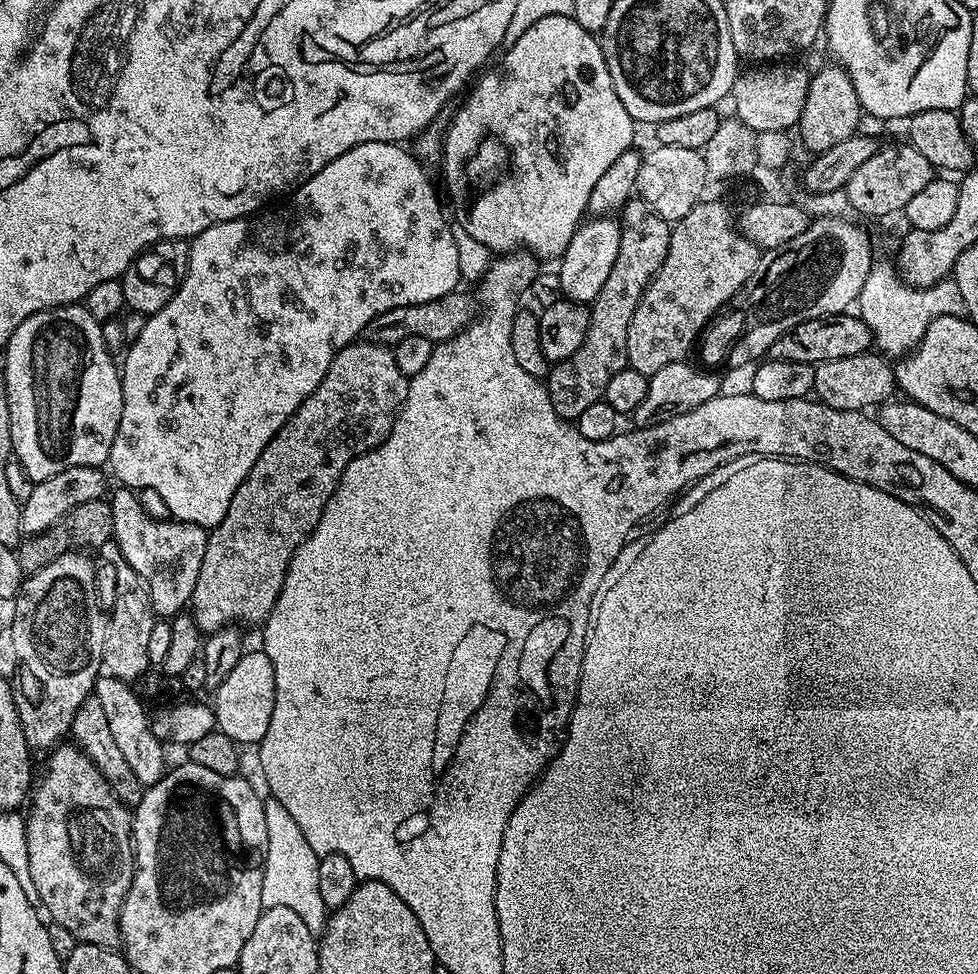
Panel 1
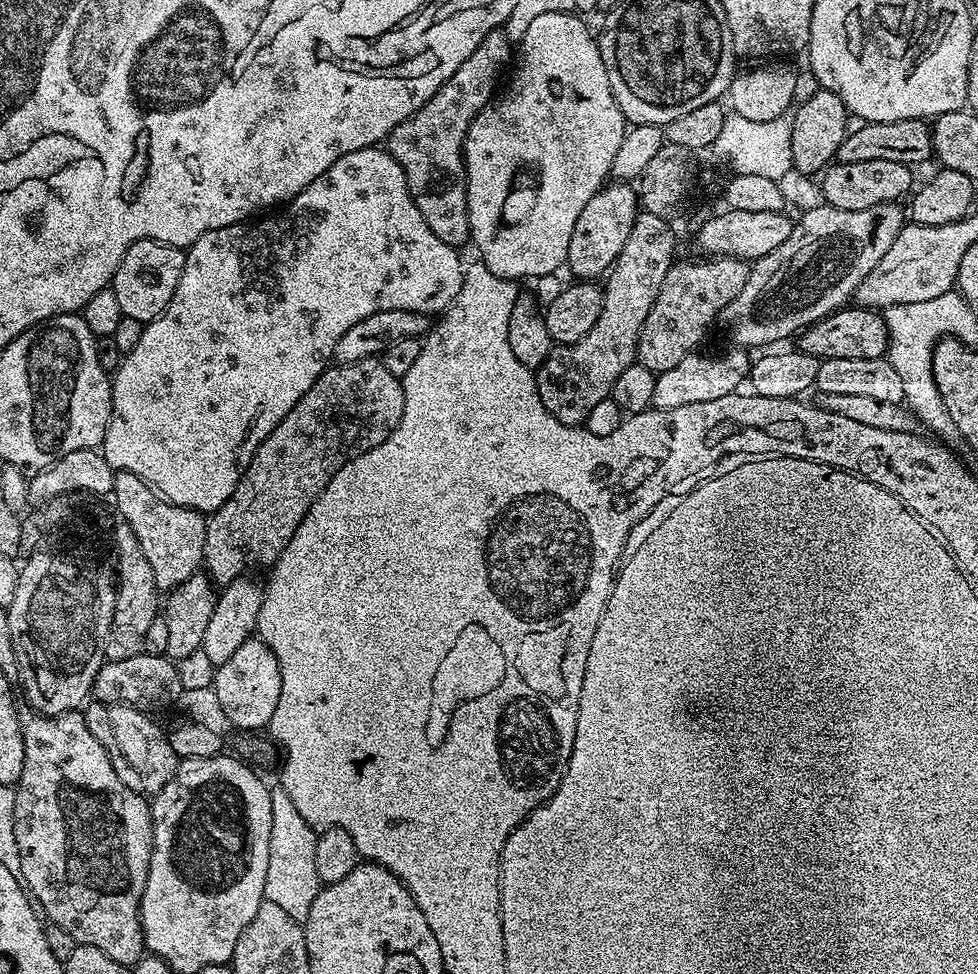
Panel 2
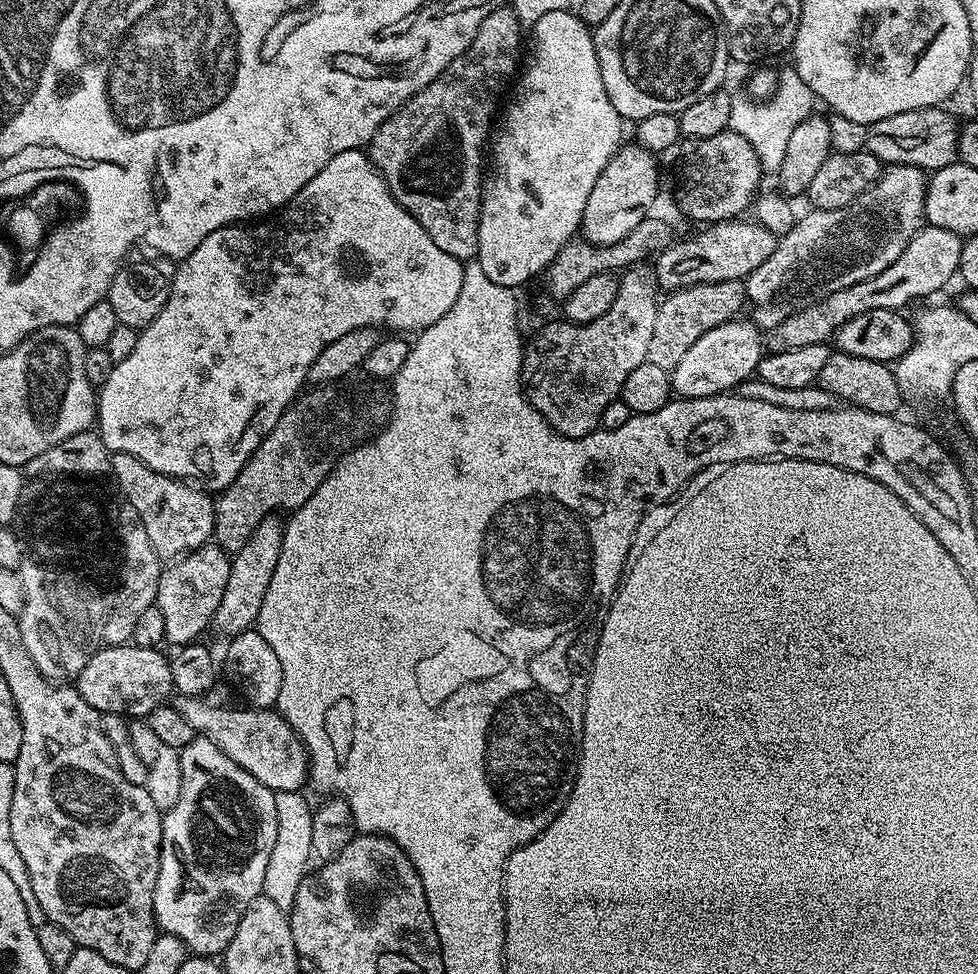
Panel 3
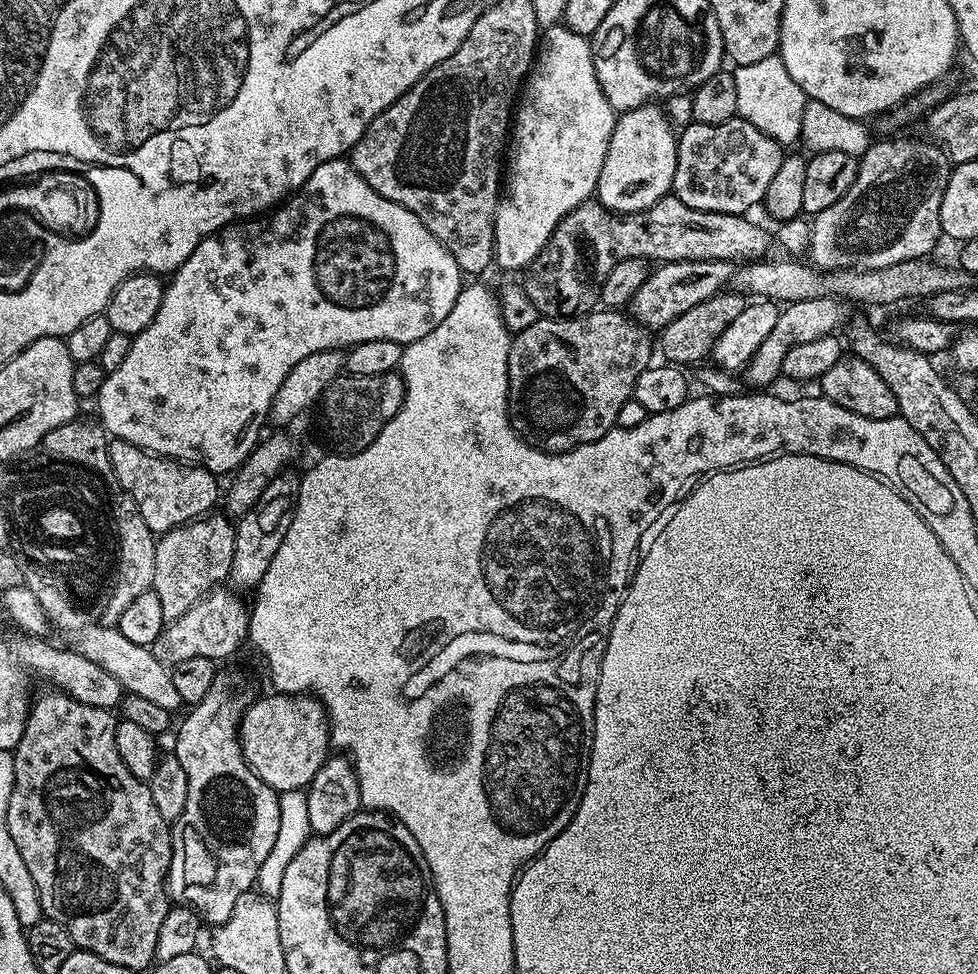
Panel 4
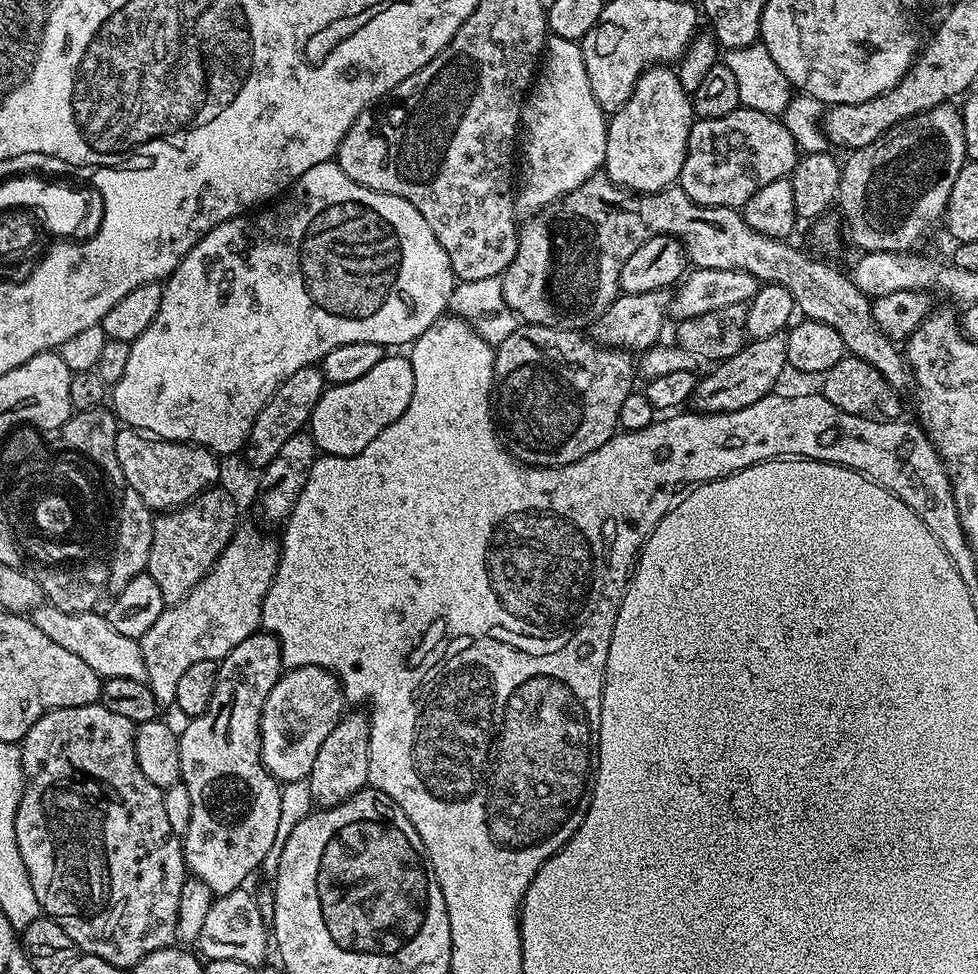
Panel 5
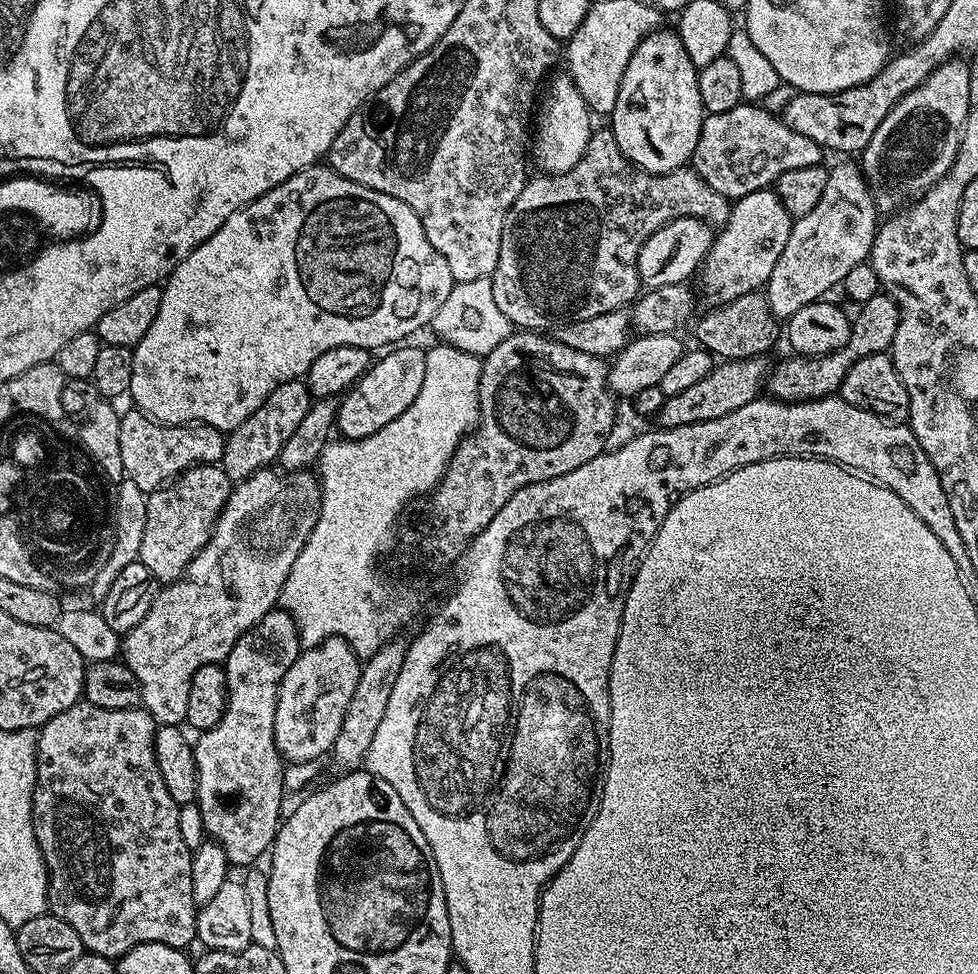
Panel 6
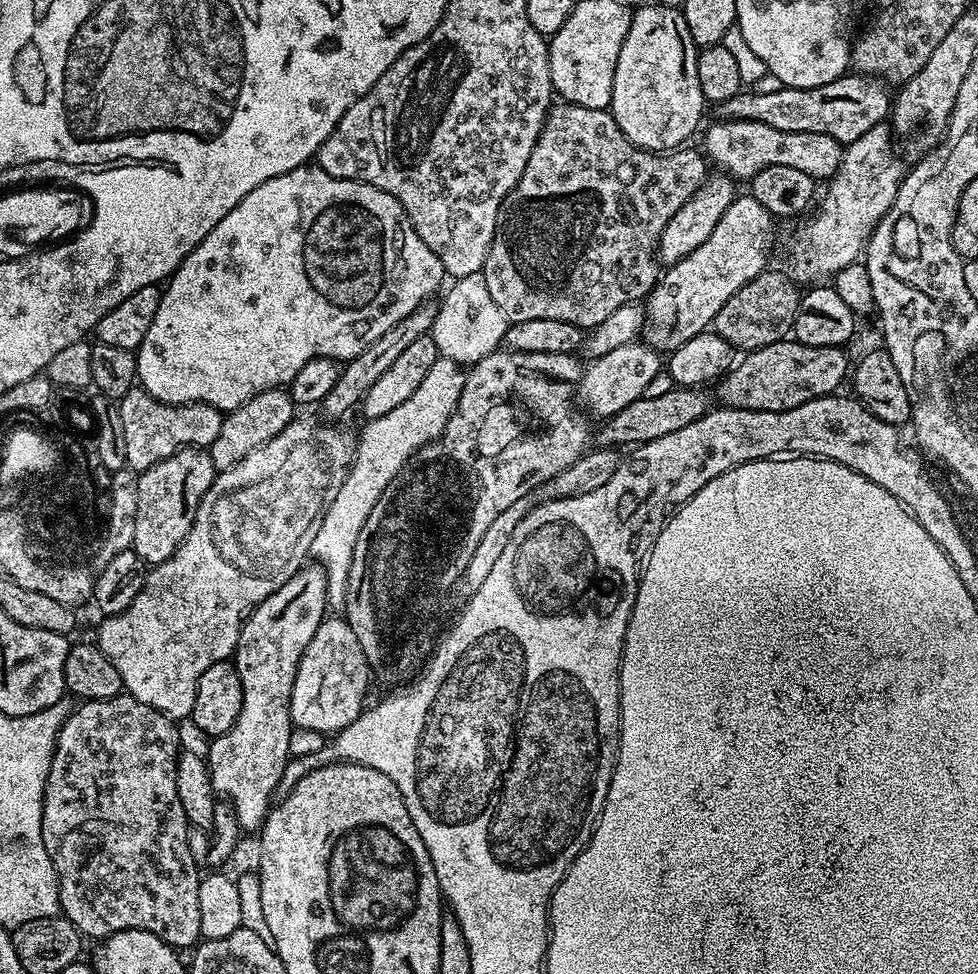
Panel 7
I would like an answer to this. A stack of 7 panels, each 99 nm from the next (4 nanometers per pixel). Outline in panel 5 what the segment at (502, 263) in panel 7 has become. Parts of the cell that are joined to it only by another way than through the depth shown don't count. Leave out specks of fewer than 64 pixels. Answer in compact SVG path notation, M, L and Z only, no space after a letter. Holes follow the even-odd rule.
M597 174L582 182L578 190L570 190L560 200L547 208L529 215L518 232L514 262L506 269L501 279L502 294L510 310L525 324L584 330L591 326L621 295L620 275L622 266L642 242L655 236L675 236L684 245L685 253L696 268L714 270L746 271L760 282L780 284L792 292L795 307L810 320L826 322L842 334L845 349L851 355L870 362L897 390L904 390L910 384L908 357L901 345L890 339L878 326L872 313L872 300L857 287L851 275L839 272L828 260L811 260L804 252L799 252L787 239L767 236L756 232L744 221L743 215L734 208L707 208L694 202L678 186L664 188L660 192L641 194L629 192L627 188L615 184L607 174Z

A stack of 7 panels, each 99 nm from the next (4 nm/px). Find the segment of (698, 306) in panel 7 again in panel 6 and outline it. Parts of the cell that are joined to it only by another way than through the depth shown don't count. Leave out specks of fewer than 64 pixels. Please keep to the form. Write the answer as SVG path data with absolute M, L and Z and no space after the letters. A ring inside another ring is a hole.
M766 187L754 194L746 194L741 200L731 205L728 213L728 222L715 233L712 248L702 265L702 277L704 276L704 288L717 296L717 301L727 302L745 296L747 292L763 289L768 283L774 264L778 262L779 255L785 249L786 240L791 234L794 218L782 206L778 194Z

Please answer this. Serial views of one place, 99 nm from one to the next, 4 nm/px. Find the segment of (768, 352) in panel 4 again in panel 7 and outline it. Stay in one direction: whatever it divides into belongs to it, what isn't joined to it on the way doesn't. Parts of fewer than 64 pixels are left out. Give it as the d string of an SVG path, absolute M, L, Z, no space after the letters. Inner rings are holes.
M676 386L659 398L646 398L641 396L639 400L630 402L618 414L607 417L600 429L595 429L594 440L599 447L615 449L616 444L632 444L639 446L646 442L654 442L654 438L663 438L666 434L674 434L674 430L683 430L690 426L690 422L698 422L713 407L714 400L704 393L703 387L682 388Z

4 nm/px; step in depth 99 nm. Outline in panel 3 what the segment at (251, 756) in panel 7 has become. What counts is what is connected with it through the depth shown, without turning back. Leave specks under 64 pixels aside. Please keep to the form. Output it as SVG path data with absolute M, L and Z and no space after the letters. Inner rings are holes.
M200 734L185 748L179 749L182 762L182 794L178 802L163 813L160 869L154 890L154 914L157 925L167 935L177 936L189 953L205 958L216 958L234 938L240 915L250 901L264 890L266 865L270 850L278 838L278 814L274 810L276 793L238 762L226 758L214 741Z

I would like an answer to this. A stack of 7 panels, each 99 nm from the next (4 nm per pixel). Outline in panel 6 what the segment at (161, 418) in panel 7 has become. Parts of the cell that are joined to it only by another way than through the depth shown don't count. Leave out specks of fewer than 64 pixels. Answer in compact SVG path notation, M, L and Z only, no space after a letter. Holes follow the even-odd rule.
M131 410L120 417L118 443L122 450L125 477L138 485L138 490L155 492L170 480L196 464L220 464L224 453L225 433L209 424L193 423L191 426L159 424L144 412Z

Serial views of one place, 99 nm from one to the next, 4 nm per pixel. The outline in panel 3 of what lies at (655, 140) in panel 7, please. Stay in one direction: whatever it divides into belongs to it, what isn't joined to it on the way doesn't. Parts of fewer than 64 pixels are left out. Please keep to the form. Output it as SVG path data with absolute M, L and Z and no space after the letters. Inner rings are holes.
M641 146L621 147L610 158L606 170L598 174L590 198L586 198L586 210L582 221L582 236L590 244L622 242L649 215L648 207L656 200L656 187L660 176L656 173L657 157Z

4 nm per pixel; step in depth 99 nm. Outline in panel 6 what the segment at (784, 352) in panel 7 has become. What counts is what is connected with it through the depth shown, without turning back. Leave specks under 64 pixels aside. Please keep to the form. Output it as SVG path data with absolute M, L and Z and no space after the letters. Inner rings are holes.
M879 294L862 304L861 310L852 320L852 337L838 350L825 356L797 356L789 355L789 360L784 360L780 365L773 367L766 377L766 392L771 399L795 402L798 400L821 400L823 396L837 395L842 386L842 378L850 374L850 366L858 362L858 358L866 358L870 354L888 352L894 342L894 330L898 330L900 321L900 308L887 294Z

